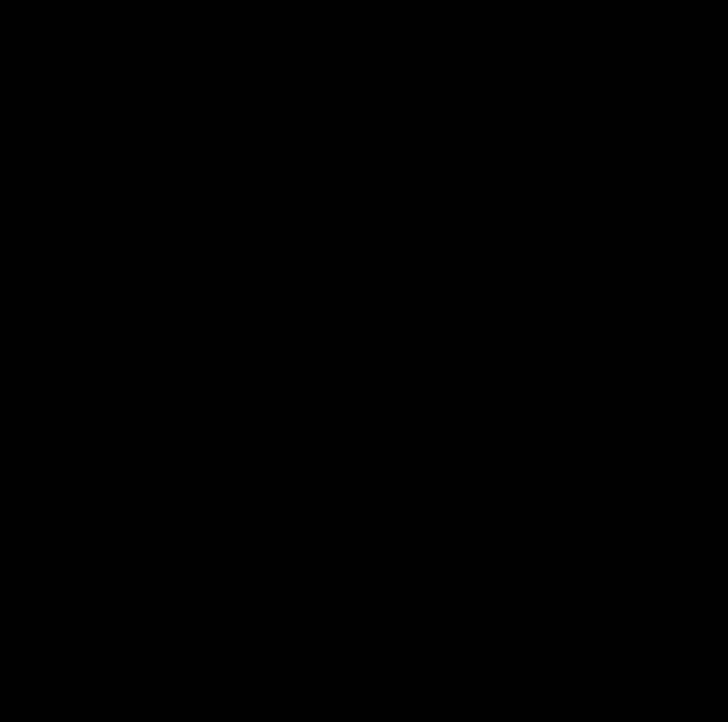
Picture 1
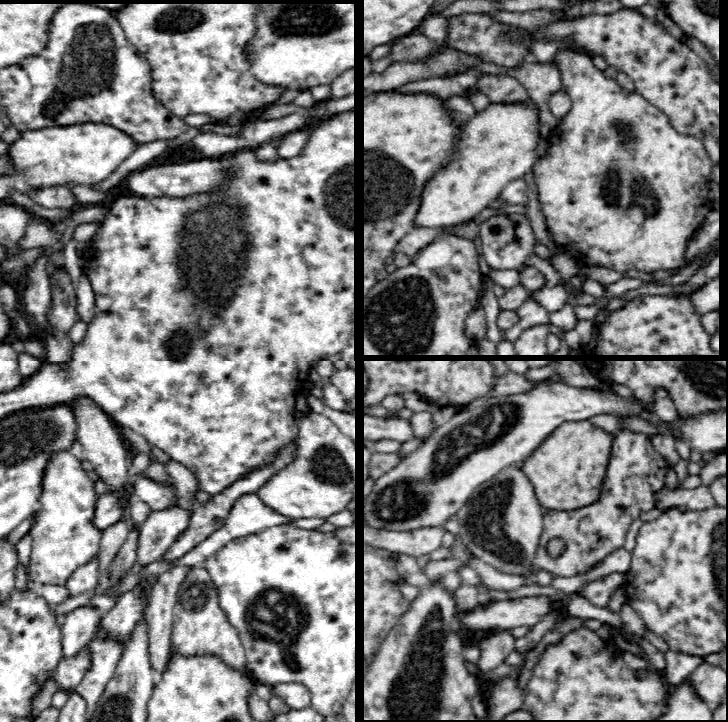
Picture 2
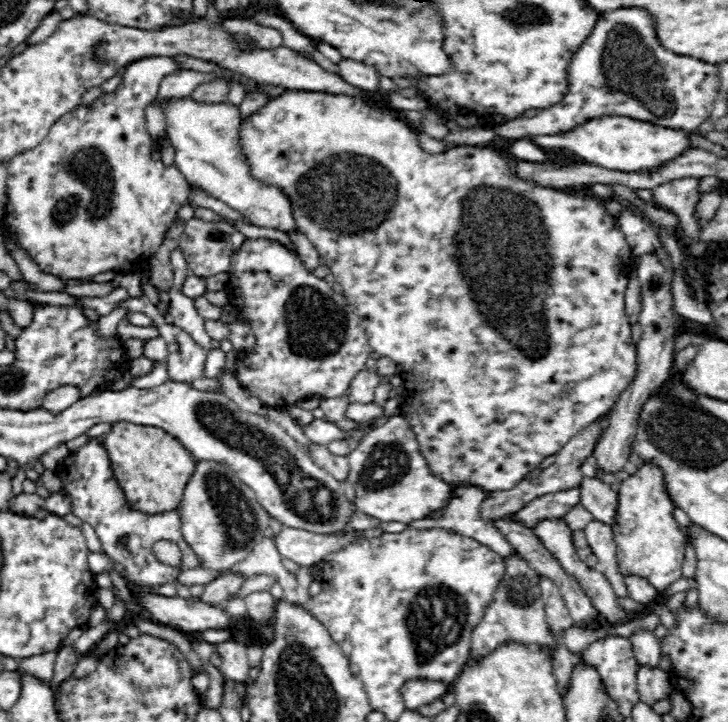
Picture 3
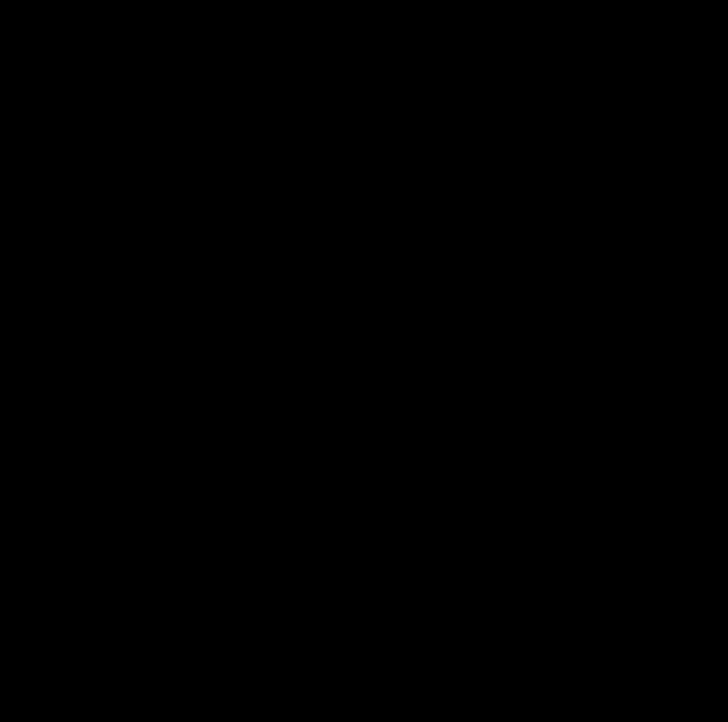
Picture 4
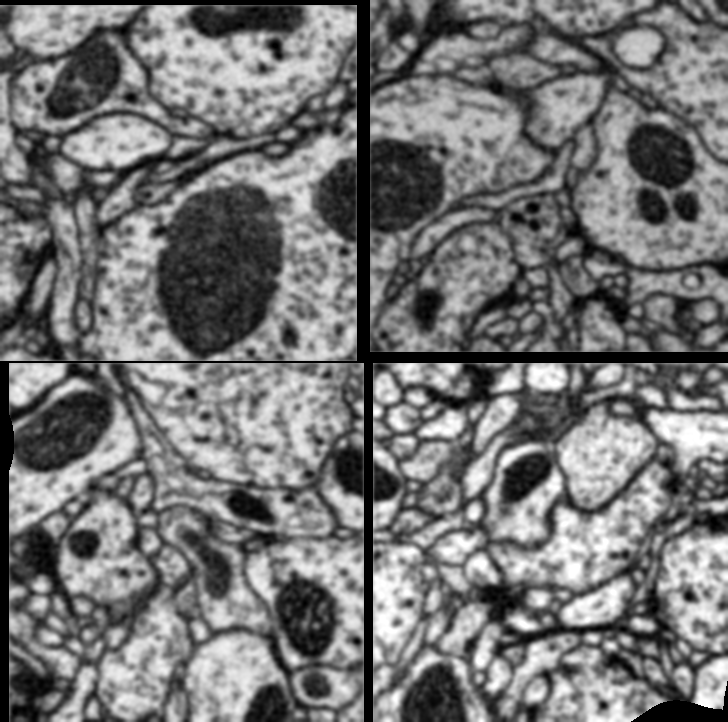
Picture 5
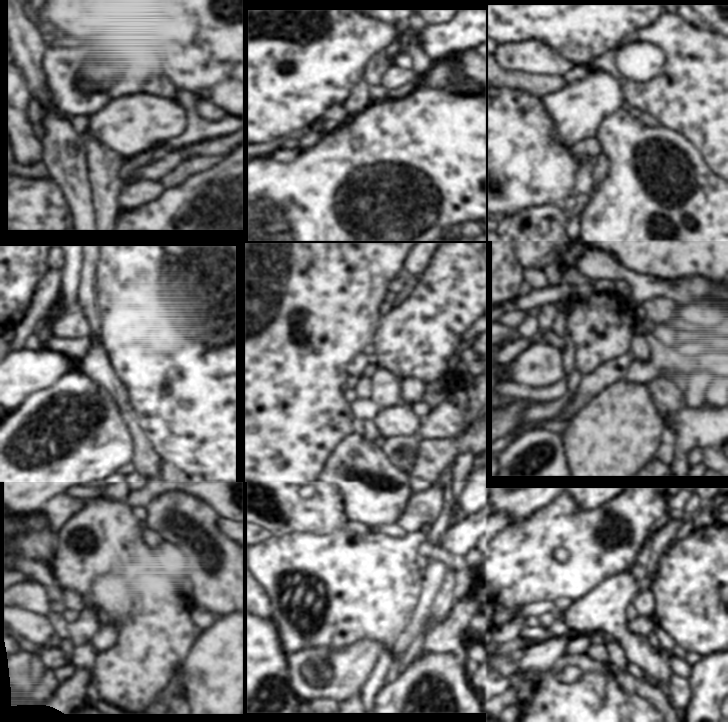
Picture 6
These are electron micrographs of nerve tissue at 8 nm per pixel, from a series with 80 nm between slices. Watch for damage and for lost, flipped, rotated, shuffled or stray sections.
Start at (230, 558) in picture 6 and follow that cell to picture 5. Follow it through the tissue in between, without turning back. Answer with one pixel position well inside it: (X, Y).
(218, 568)

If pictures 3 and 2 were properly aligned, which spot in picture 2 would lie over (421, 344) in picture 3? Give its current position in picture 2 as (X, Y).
(296, 347)

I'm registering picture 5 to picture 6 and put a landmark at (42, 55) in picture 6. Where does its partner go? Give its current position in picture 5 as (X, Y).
(27, 70)

